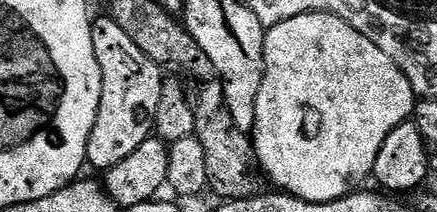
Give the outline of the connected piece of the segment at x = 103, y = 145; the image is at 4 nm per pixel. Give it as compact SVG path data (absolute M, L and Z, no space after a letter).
M110 17L93 18L92 36L94 53L102 69L102 97L98 117L90 133L86 163L89 168L97 167L97 172L103 173L118 165L118 161L126 161L126 157L130 157L130 153L134 153L138 145L153 134L165 76L159 65L134 45L118 21Z

